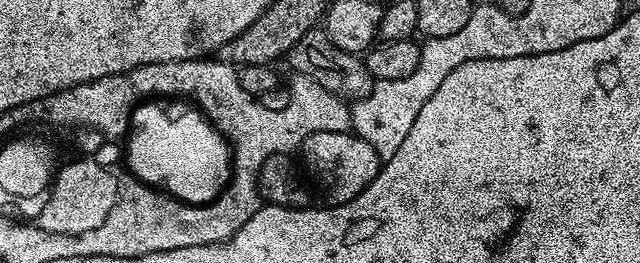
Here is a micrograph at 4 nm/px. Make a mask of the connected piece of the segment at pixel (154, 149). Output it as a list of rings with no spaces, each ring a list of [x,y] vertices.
[[[146,100],[132,110],[129,118],[135,124],[150,124],[150,150],[130,150],[124,155],[125,166],[140,181],[165,190],[181,202],[204,205],[212,202],[231,181],[232,148],[228,140],[199,110],[180,100]]]

